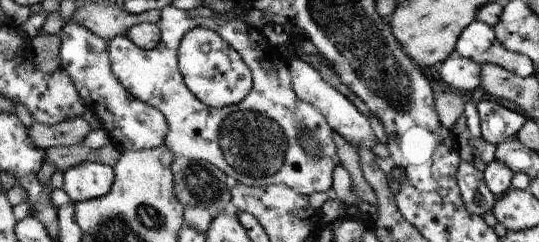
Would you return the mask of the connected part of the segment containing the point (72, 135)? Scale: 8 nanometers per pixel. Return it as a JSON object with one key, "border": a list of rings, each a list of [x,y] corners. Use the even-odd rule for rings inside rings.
{"border":[[[80,117],[56,126],[44,126],[44,124],[34,121],[28,130],[37,146],[47,149],[59,145],[76,146],[82,143],[86,135],[92,131],[92,126]]]}

